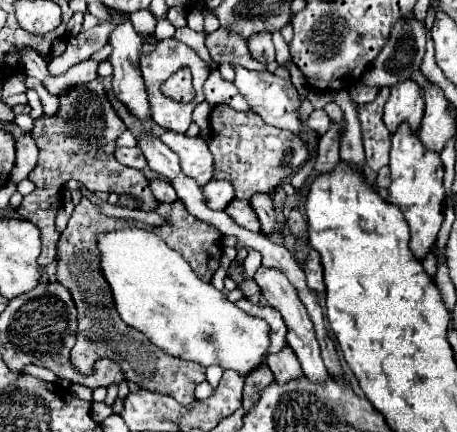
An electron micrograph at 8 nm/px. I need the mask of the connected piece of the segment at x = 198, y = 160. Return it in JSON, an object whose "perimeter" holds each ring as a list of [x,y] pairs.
{"perimeter":[[[164,132],[160,140],[174,150],[180,158],[180,168],[184,174],[194,178],[198,184],[208,184],[214,176],[214,158],[208,150],[208,144],[202,138],[188,138],[186,134]]]}

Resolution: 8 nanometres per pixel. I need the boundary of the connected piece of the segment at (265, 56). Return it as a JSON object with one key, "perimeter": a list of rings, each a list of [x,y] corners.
{"perimeter":[[[252,34],[246,38],[250,56],[262,64],[274,62],[274,44],[272,44],[272,34]]]}

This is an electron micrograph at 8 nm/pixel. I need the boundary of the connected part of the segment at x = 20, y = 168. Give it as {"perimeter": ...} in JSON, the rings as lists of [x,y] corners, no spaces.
{"perimeter":[[[4,122],[4,130],[14,136],[16,140],[16,164],[10,172],[10,180],[18,184],[20,180],[28,178],[28,174],[34,170],[38,160],[38,148],[28,132],[24,132],[16,122]]]}

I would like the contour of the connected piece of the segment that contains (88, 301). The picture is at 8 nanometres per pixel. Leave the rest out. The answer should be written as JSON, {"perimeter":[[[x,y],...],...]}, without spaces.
{"perimeter":[[[82,198],[74,214],[70,216],[66,230],[60,234],[56,278],[62,286],[70,290],[74,304],[78,308],[78,340],[76,346],[72,348],[70,362],[78,370],[78,374],[92,374],[94,362],[102,356],[108,356],[122,366],[130,382],[136,382],[144,390],[172,396],[178,404],[188,406],[194,402],[194,388],[202,380],[206,380],[206,368],[194,362],[182,362],[180,358],[178,360],[172,358],[164,350],[158,350],[152,342],[146,342],[144,334],[138,334],[138,330],[126,326],[120,320],[118,312],[114,310],[112,292],[98,266],[98,248],[96,248],[98,234],[132,226],[134,226],[132,220],[104,216],[102,212],[96,210],[96,206],[90,204],[88,198]]]}

